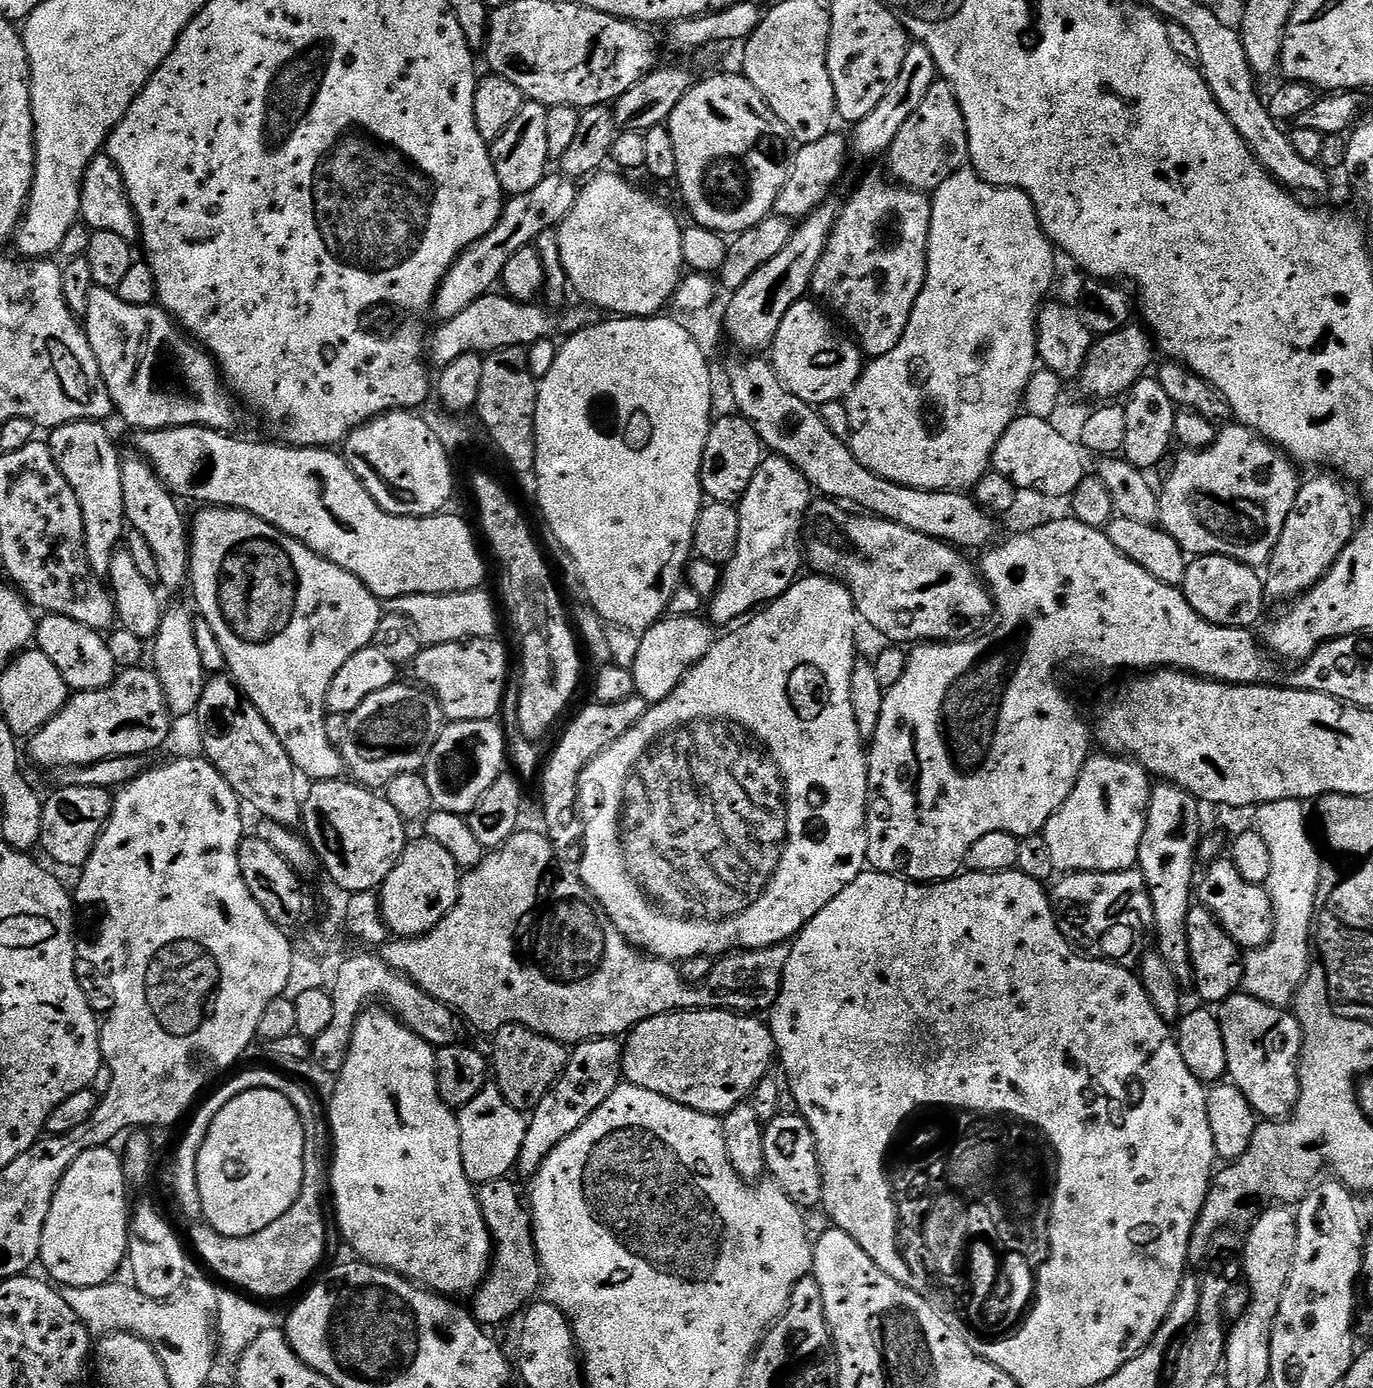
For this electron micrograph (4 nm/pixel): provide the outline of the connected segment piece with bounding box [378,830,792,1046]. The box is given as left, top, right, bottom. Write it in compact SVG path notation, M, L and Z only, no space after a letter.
M517 830L516 833L502 845L501 848L491 849L485 855L484 861L477 868L467 869L460 881L460 902L453 906L450 914L434 926L427 936L415 938L396 938L383 945L378 955L384 959L394 970L398 970L406 978L418 985L426 994L438 998L438 1002L447 1004L461 1017L464 1016L476 1028L481 1028L484 1034L495 1034L508 1024L521 1024L523 1028L534 1030L538 1034L550 1037L559 1044L575 1046L587 1040L601 1040L603 1036L620 1038L629 1030L641 1024L646 1018L665 1016L668 1012L681 1010L707 1010L709 1008L720 1008L723 1012L739 1012L741 1014L760 1014L760 1011L771 1009L772 1004L778 998L782 986L782 976L786 970L786 962L792 953L788 944L775 944L769 948L750 948L747 950L736 950L731 954L724 954L715 961L710 983L707 985L708 992L704 986L693 986L687 983L681 975L679 967L675 963L653 958L647 952L638 949L632 941L624 937L618 930L618 926L612 921L611 916L604 911L599 900L592 895L592 891L584 884L579 871L572 868L561 857L556 855L555 848L543 831L524 832Z

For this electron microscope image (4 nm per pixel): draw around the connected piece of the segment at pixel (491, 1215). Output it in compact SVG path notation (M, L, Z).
M505 1178L479 1185L480 1209L489 1234L492 1235L494 1255L490 1275L471 1297L470 1311L482 1326L500 1324L512 1315L523 1313L533 1303L532 1296L541 1291L544 1270L536 1252L536 1240L532 1237L532 1214L527 1203L520 1201L520 1192Z

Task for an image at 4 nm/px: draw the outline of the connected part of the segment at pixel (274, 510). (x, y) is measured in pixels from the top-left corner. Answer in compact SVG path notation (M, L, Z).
M198 426L140 430L135 436L135 451L147 460L173 496L197 500L200 506L240 508L262 518L305 544L323 560L354 574L354 578L362 581L381 602L414 594L445 596L448 592L475 592L483 585L480 583L484 580L484 560L462 517L449 514L395 516L384 512L354 470L350 470L343 455L331 447L297 448L283 442L255 444L252 440L239 440L236 434Z

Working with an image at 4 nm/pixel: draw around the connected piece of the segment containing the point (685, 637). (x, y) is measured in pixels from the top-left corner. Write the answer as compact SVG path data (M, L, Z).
M668 616L647 629L640 637L638 658L634 660L634 666L630 670L636 683L636 695L648 701L649 705L670 698L688 669L693 668L711 650L714 643L712 631L713 625L700 616Z

